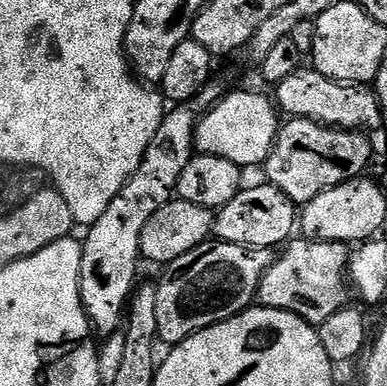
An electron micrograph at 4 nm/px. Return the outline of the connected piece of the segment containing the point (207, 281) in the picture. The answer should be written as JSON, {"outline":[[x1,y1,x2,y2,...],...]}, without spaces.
{"outline":[[214,241,208,248,192,250,179,256,179,260,168,263,161,282,156,283,155,324,158,339,162,343,176,344,203,328,231,320,236,314,250,309,273,259,274,255,268,250,250,250]]}

